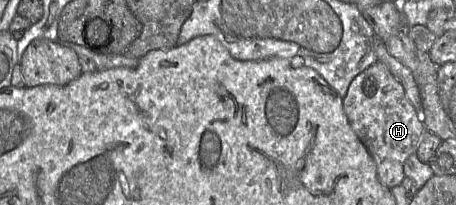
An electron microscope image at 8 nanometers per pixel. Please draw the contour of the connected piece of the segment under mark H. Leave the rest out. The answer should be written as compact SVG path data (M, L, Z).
M379 60L358 74L350 83L343 108L348 121L373 157L379 181L389 189L405 178L404 162L416 153L426 131L420 113L406 96L403 85Z

